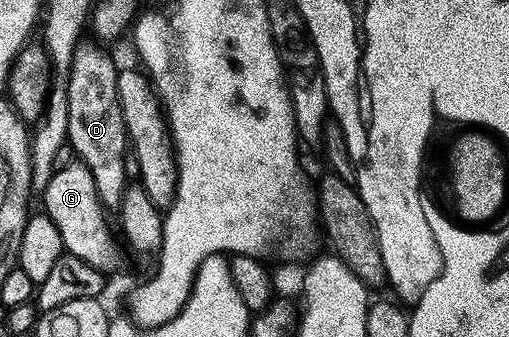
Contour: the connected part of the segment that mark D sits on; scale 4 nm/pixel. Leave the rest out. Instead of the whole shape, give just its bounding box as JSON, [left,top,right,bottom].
[65,41,129,211]

